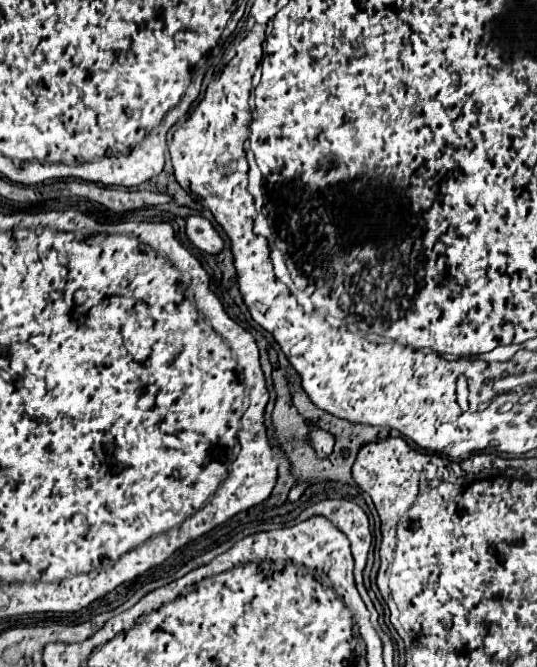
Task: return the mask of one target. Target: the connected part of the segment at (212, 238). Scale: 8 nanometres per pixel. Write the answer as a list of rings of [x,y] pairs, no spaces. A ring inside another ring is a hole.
[[[200,215],[186,217],[186,235],[198,249],[206,253],[218,253],[224,245],[212,223]]]

